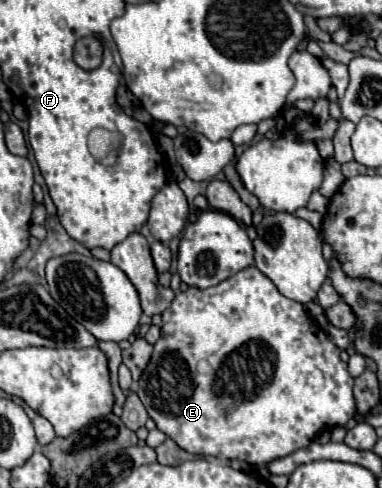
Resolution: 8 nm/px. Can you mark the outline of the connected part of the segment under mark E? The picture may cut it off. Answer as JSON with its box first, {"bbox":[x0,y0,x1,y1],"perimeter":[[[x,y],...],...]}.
{"bbox":[137,267,355,465],"perimeter":[[[247,267],[215,287],[209,289],[189,287],[187,291],[175,295],[171,307],[165,309],[161,315],[161,337],[153,345],[153,355],[147,369],[141,375],[137,395],[143,401],[149,417],[157,423],[157,429],[163,431],[167,437],[171,437],[181,449],[193,455],[215,457],[223,463],[231,459],[239,459],[249,465],[269,465],[275,459],[287,457],[297,449],[307,447],[321,431],[329,431],[333,427],[345,425],[355,415],[355,401],[351,389],[353,389],[353,377],[347,373],[347,363],[339,359],[339,347],[325,335],[319,323],[305,313],[301,303],[283,297],[279,289],[273,285],[273,281],[267,279],[257,267]]]}

